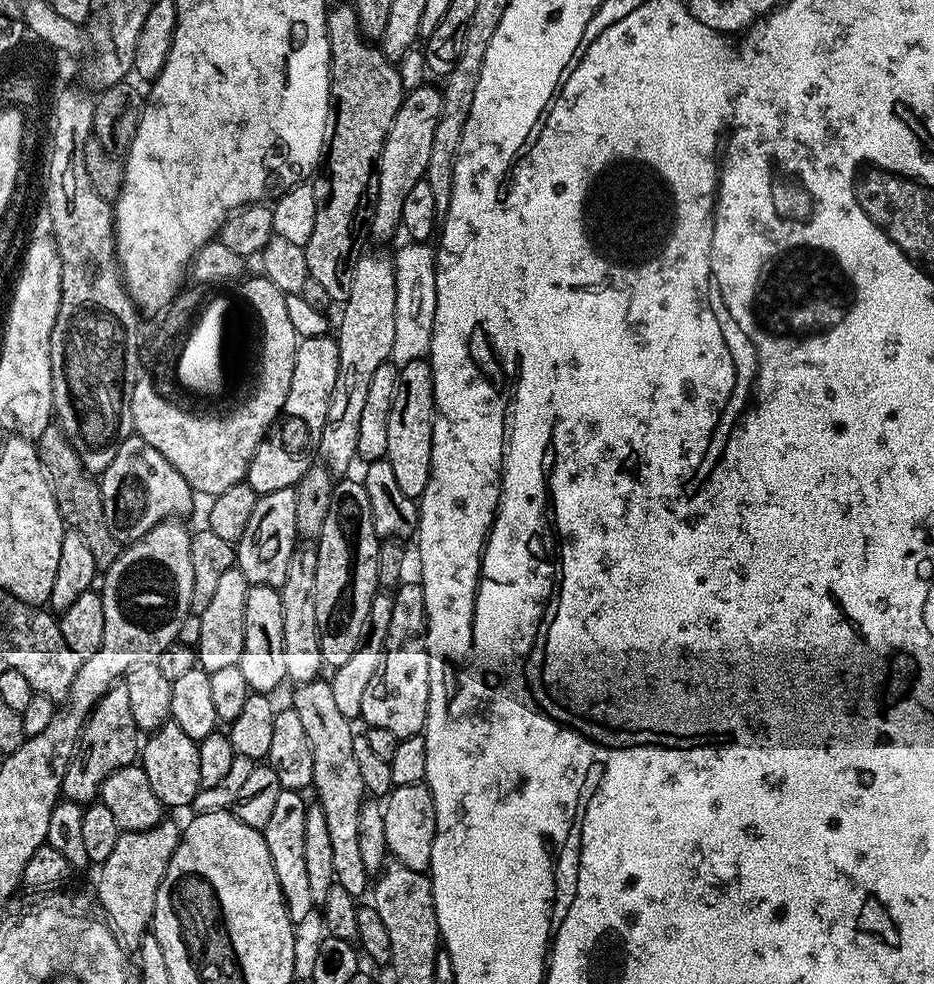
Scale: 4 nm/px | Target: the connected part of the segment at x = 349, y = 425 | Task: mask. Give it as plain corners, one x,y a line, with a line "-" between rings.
364,256
357,259
352,267
350,294
343,301
344,313
340,316
340,336
335,337
338,346
338,378
332,391
332,401
326,414
326,426
322,426
322,438
318,449
319,463
333,474
344,474
357,459
358,425
362,419
362,406
366,403
370,382
378,366
389,363
394,346
394,318
396,317
396,266
384,256

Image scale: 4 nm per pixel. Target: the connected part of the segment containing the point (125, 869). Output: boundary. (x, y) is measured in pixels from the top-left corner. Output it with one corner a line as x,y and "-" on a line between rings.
169,818
161,819
150,830
141,832
121,832
118,842
114,842
114,850
110,853
110,858
99,865
100,877
96,880
95,899
98,901
101,910
104,911
104,918
112,928
112,933
116,935
118,946
122,946
125,954
132,954
139,949
145,936
149,935
152,926
152,915
154,906
158,898
158,890
162,886
162,878
170,866
170,858
180,841
181,825
175,824

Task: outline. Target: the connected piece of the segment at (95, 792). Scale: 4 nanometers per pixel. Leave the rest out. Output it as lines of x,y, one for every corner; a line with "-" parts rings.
123,682
112,685
106,694
92,708
88,721
80,732
80,742
72,755
70,766
60,787
63,799
73,800
75,804
87,806
100,795
100,787
114,770
129,767
138,756
138,733
134,717
130,711
130,697

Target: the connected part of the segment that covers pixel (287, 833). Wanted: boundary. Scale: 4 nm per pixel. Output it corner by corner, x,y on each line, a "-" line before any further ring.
280,791
270,822
266,822
262,830
266,850
270,850
270,862
274,862
274,874
278,874
278,886
282,890
286,914
296,926
300,926
314,911
310,882
306,879
306,810
309,801
304,798
299,792

